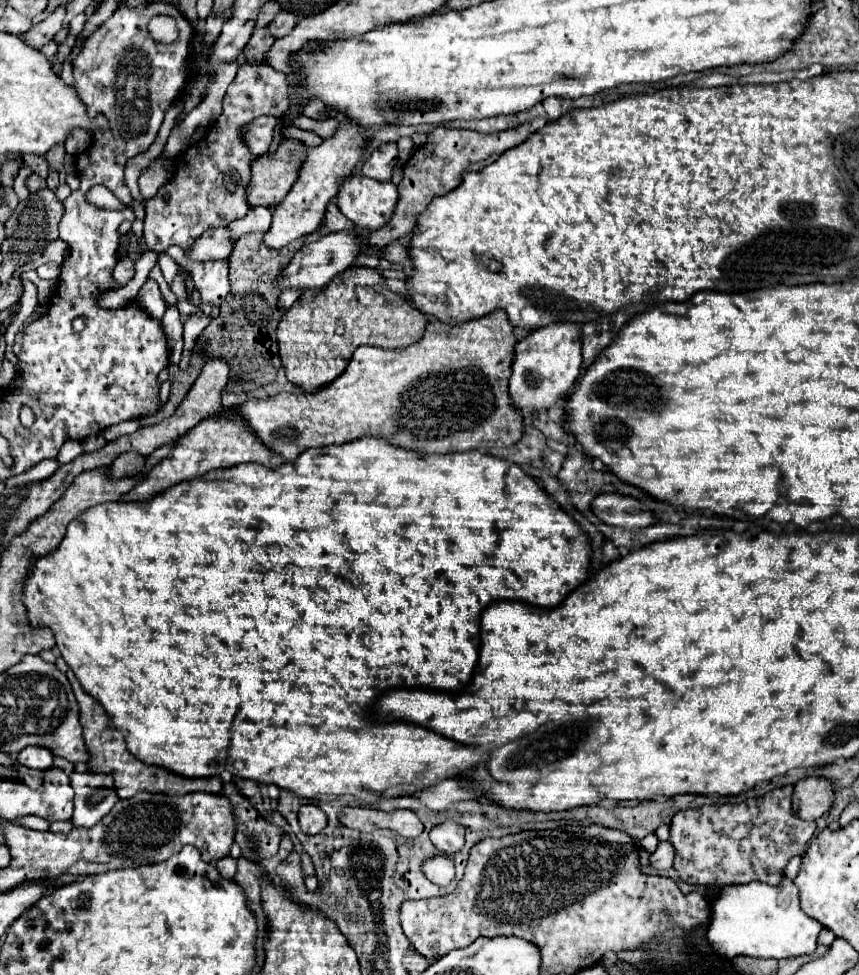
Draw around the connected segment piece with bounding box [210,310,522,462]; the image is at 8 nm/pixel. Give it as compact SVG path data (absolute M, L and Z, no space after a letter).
M494 310L484 318L476 318L458 326L430 322L422 340L408 348L358 348L346 370L334 382L316 392L280 392L266 400L252 398L244 404L224 408L210 418L232 418L236 412L248 424L248 428L262 442L268 442L268 448L286 462L294 462L306 448L344 444L360 436L384 438L394 446L424 454L510 448L522 436L522 416L514 410L508 398L514 346L514 326L506 318L504 310Z

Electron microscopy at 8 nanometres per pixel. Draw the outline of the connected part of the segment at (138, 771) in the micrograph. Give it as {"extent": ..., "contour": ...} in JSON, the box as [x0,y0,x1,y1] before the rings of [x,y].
{"extent":[66,670,222,798],"contour":[[[72,670],[66,672],[72,690],[76,694],[76,700],[80,704],[80,724],[84,728],[84,740],[86,746],[90,750],[90,760],[88,766],[92,772],[106,772],[114,776],[114,786],[118,790],[120,798],[128,798],[134,796],[138,792],[166,792],[166,794],[186,794],[186,792],[220,792],[222,790],[222,780],[218,776],[210,776],[210,778],[186,778],[180,774],[174,774],[162,766],[152,766],[152,764],[144,764],[140,762],[136,756],[132,756],[126,748],[126,740],[124,734],[114,726],[112,718],[106,714],[106,710],[102,710],[90,694],[84,692],[82,684],[78,682],[78,678],[74,676]]]}

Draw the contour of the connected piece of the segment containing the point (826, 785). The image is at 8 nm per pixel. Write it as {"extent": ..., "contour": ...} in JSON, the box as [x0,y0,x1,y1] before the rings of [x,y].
{"extent":[792,776,836,820],"contour":[[[808,776],[800,780],[794,786],[794,790],[796,790],[796,794],[792,796],[794,812],[802,820],[818,820],[832,808],[836,800],[834,782],[822,776]]]}

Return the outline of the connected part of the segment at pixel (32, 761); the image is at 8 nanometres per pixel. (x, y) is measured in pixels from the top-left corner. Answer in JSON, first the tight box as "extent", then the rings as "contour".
{"extent":[18,746,54,772],"contour":[[[26,746],[18,754],[18,762],[28,766],[28,768],[44,772],[44,770],[48,770],[54,764],[54,756],[52,756],[50,750],[44,750],[42,746]]]}

